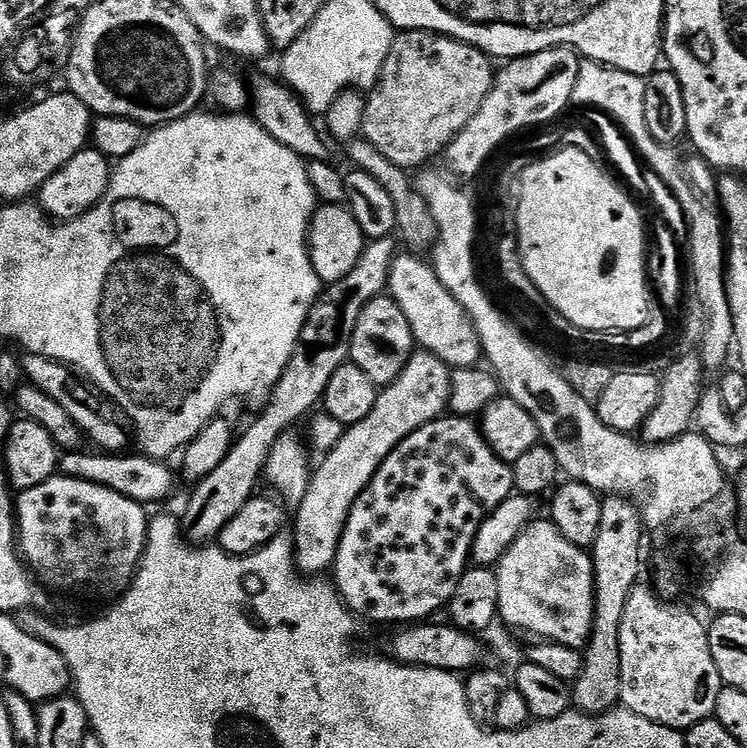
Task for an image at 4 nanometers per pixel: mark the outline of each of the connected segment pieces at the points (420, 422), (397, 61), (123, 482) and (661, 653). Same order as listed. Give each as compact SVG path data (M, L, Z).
M423 350L413 351L410 362L406 362L406 370L398 374L393 384L387 385L377 395L374 402L374 410L362 418L362 422L347 425L342 434L342 442L334 446L334 450L323 453L320 465L315 465L314 471L309 475L306 494L300 504L295 505L296 525L290 529L292 538L292 555L297 572L301 574L324 574L331 569L336 562L336 555L340 549L340 540L348 525L350 514L354 510L354 502L370 486L374 474L386 462L386 458L399 446L410 434L414 434L422 426L426 426L431 420L438 420L449 407L452 399L452 374L448 365L440 361L434 354Z
M404 30L393 39L390 54L380 71L378 82L366 96L363 139L369 140L375 148L394 166L405 170L420 170L427 160L447 149L449 142L479 112L479 107L490 94L494 67L493 61L472 44L463 44L451 36L441 36L435 32Z
M70 450L63 453L60 458L59 471L68 477L76 477L79 480L106 486L108 489L145 506L149 505L150 502L160 502L168 497L174 486L174 476L165 465L167 463L161 459L143 454L128 456L129 454L100 452L84 454L83 452L82 450Z
M641 582L637 584L634 590L630 590L630 598L626 598L626 611L622 613L622 630L618 630L618 642L620 643L620 649L622 650L622 690L620 691L620 704L623 707L628 708L634 714L638 714L642 718L650 718L650 722L658 722L662 726L666 726L667 728L679 728L681 730L687 730L695 726L698 722L702 722L703 720L709 719L716 711L716 703L718 702L718 694L720 693L720 689L725 687L724 679L718 674L718 666L714 666L714 654L710 654L710 638L708 637L708 624L705 621L700 621L698 617L695 616L692 612L687 612L684 608L679 608L676 604L667 604L664 599L661 598L651 587L650 589L646 586L647 583Z

